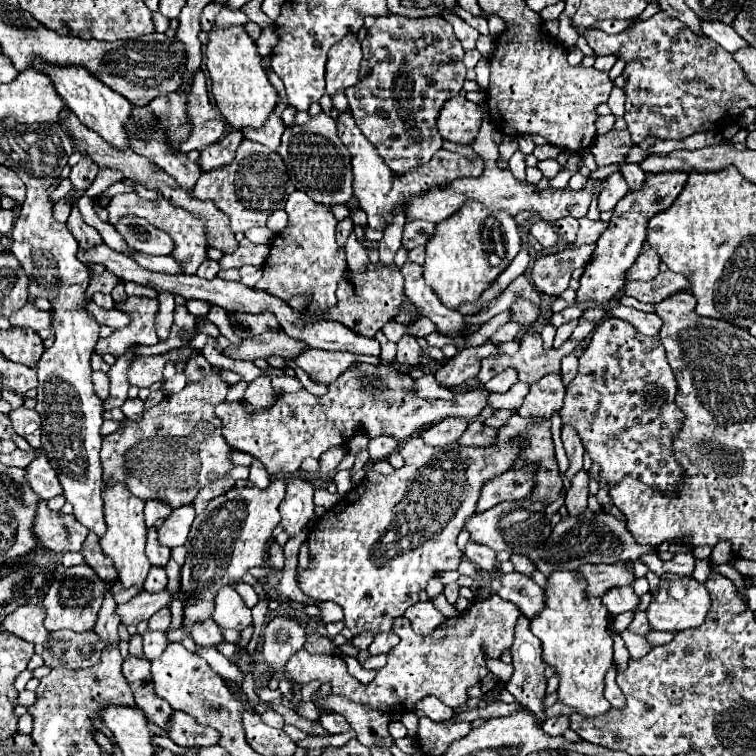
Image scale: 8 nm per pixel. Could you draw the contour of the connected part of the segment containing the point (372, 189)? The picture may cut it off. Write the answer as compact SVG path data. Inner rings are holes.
M350 113L340 115L338 119L338 137L352 153L352 173L354 173L354 195L360 203L360 207L368 215L368 227L384 231L390 225L390 219L394 219L394 207L406 209L410 205L410 199L414 195L426 195L430 187L440 187L446 183L452 183L460 177L480 177L484 171L484 159L482 157L464 157L458 153L450 153L446 149L438 149L430 163L424 163L422 167L416 167L414 171L408 171L406 175L394 175L390 167L386 167L384 159L378 155L376 147L358 131L358 125L354 123Z

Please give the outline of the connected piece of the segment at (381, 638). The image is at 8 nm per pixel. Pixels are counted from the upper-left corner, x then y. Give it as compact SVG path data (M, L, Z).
M392 631L390 633L378 633L374 637L374 641L372 641L372 645L368 647L368 653L370 653L370 657L380 655L384 649L392 649L398 641L400 641L400 637L396 633L392 633Z

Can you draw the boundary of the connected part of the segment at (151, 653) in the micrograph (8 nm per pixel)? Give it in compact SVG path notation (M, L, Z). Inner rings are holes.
M146 631L144 633L144 657L148 661L158 659L162 655L162 651L166 649L168 641L166 641L166 633L162 631Z

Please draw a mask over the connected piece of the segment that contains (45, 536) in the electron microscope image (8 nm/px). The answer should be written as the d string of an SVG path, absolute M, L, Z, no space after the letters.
M38 501L38 511L34 515L34 535L38 541L52 551L80 551L88 529L80 525L74 515L64 515L60 511L48 509L46 501Z

